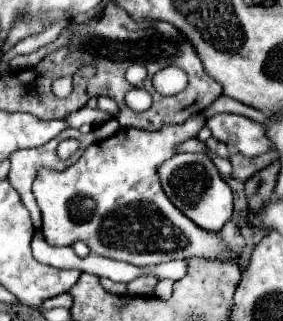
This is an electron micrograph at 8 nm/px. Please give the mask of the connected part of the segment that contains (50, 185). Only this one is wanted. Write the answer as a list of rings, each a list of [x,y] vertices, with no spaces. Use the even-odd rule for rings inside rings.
[[[204,114],[190,116],[184,124],[164,126],[156,132],[122,128],[114,136],[90,144],[84,150],[80,160],[66,170],[48,170],[44,168],[34,182],[34,196],[42,212],[42,234],[52,246],[72,246],[74,242],[84,242],[92,254],[106,256],[112,260],[122,260],[134,266],[158,266],[170,260],[186,258],[204,258],[204,260],[226,260],[238,264],[238,258],[232,254],[228,244],[222,240],[220,232],[210,232],[186,218],[162,192],[160,180],[156,176],[158,164],[174,156],[174,146],[194,138],[204,126]]]

